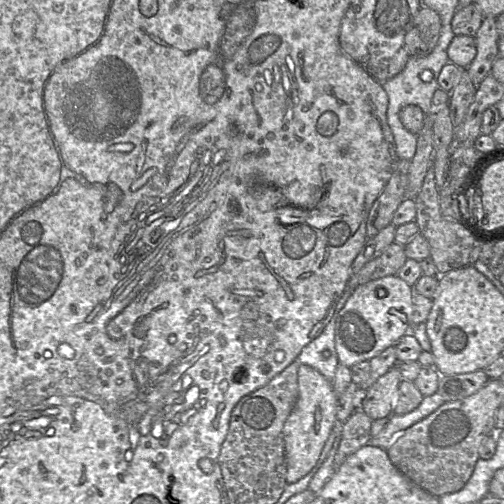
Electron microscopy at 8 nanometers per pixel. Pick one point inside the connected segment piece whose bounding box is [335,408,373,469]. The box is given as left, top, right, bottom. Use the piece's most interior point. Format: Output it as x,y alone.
355,432

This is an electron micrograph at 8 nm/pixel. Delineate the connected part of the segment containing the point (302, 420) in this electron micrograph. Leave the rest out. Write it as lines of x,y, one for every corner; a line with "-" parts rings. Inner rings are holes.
299,364
298,397
283,427
287,483
299,481
316,465
326,440
338,424
337,402
332,382
313,367

